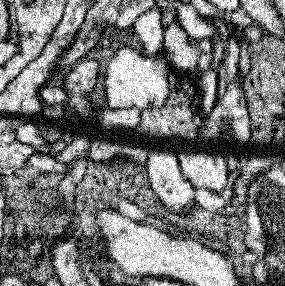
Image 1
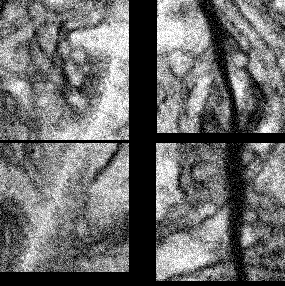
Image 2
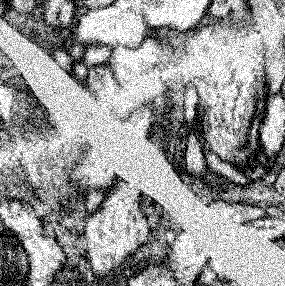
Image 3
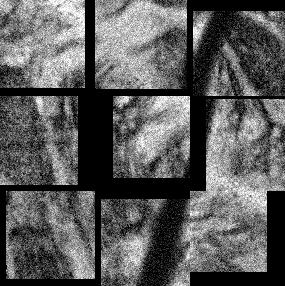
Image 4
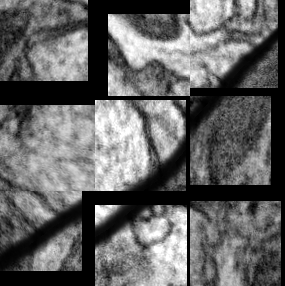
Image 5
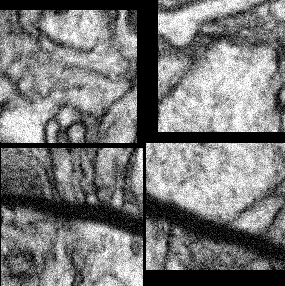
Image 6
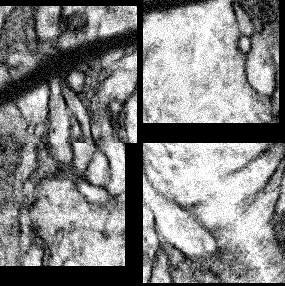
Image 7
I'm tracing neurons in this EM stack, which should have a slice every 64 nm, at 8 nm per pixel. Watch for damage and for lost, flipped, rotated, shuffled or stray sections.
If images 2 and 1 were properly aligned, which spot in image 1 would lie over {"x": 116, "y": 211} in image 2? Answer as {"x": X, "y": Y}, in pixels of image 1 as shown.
{"x": 175, "y": 213}

